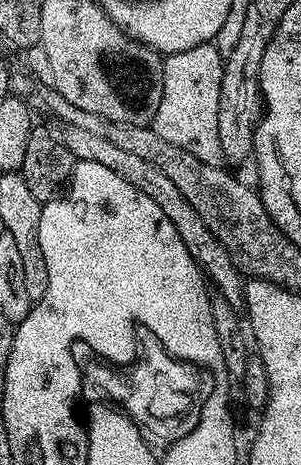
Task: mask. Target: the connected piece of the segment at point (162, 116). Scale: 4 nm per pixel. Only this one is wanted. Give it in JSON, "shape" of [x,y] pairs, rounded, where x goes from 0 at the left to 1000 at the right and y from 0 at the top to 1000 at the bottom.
{"shape":[[[671,95],[628,108],[565,114],[542,135],[535,226],[502,273],[528,295],[628,325],[688,355],[744,346],[731,305],[731,185],[744,123],[718,97]]]}

